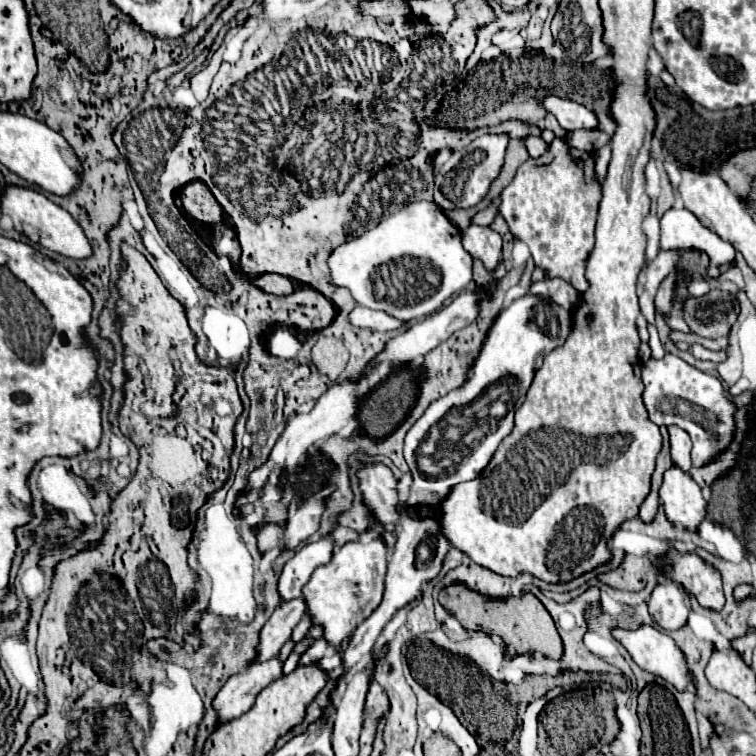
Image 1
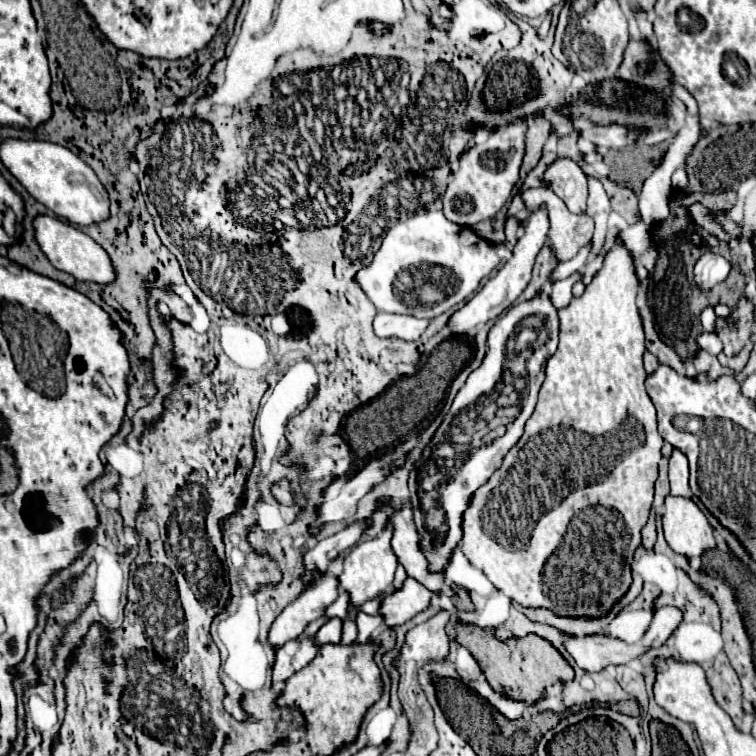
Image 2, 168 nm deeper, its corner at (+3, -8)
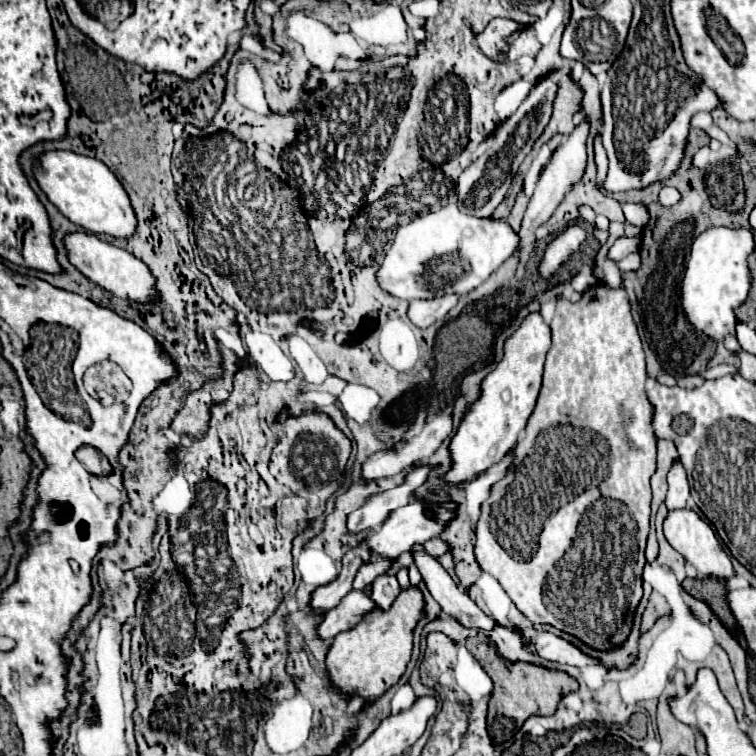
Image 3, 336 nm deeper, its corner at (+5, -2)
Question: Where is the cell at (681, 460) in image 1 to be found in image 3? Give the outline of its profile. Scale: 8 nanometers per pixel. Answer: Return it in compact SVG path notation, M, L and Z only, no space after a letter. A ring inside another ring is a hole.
M676 460L668 472L668 496L666 496L666 506L670 510L674 508L684 508L688 498L690 498L690 488L686 480L686 470L682 468L682 462Z

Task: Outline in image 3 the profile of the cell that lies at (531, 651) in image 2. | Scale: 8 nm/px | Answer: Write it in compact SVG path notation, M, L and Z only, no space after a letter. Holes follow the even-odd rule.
M474 636L466 638L466 648L476 656L476 660L480 660L484 664L482 668L488 672L488 676L494 682L494 692L492 692L492 698L488 704L488 732L498 742L512 738L512 734L522 726L522 720L526 720L526 716L554 714L562 694L578 690L578 682L570 674L566 674L562 670L550 670L550 668L532 664L532 662L506 664L506 660L496 652L496 648L492 644L480 642Z

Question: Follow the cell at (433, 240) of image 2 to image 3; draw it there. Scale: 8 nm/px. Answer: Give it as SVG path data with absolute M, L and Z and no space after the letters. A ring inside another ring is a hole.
M456 204L422 212L396 228L390 252L376 272L384 292L402 300L430 300L446 294L462 296L480 286L508 256L516 252L518 234L506 220L476 218L458 212Z

